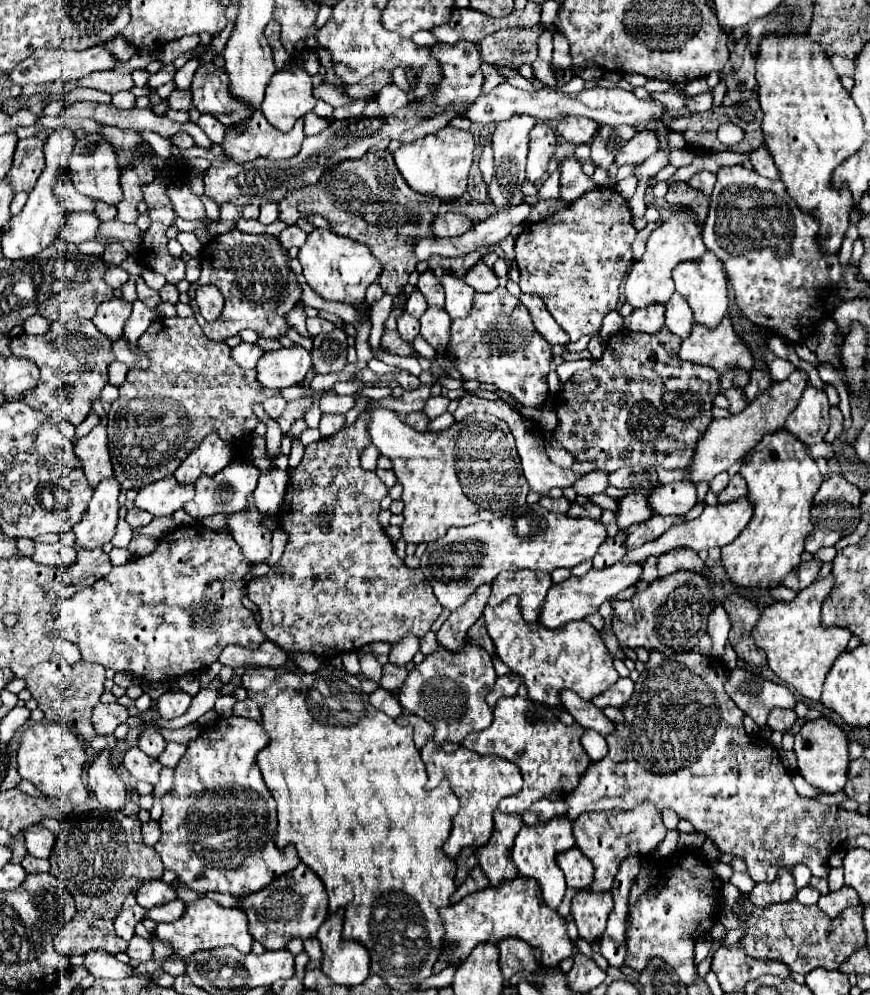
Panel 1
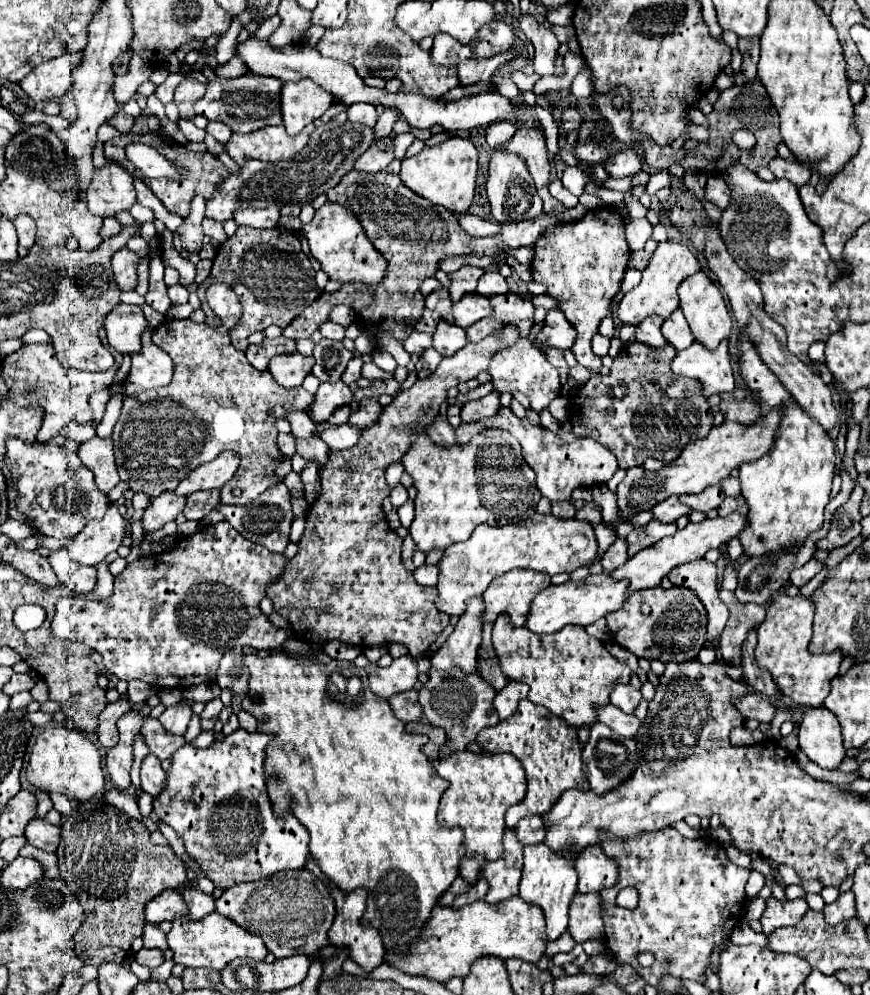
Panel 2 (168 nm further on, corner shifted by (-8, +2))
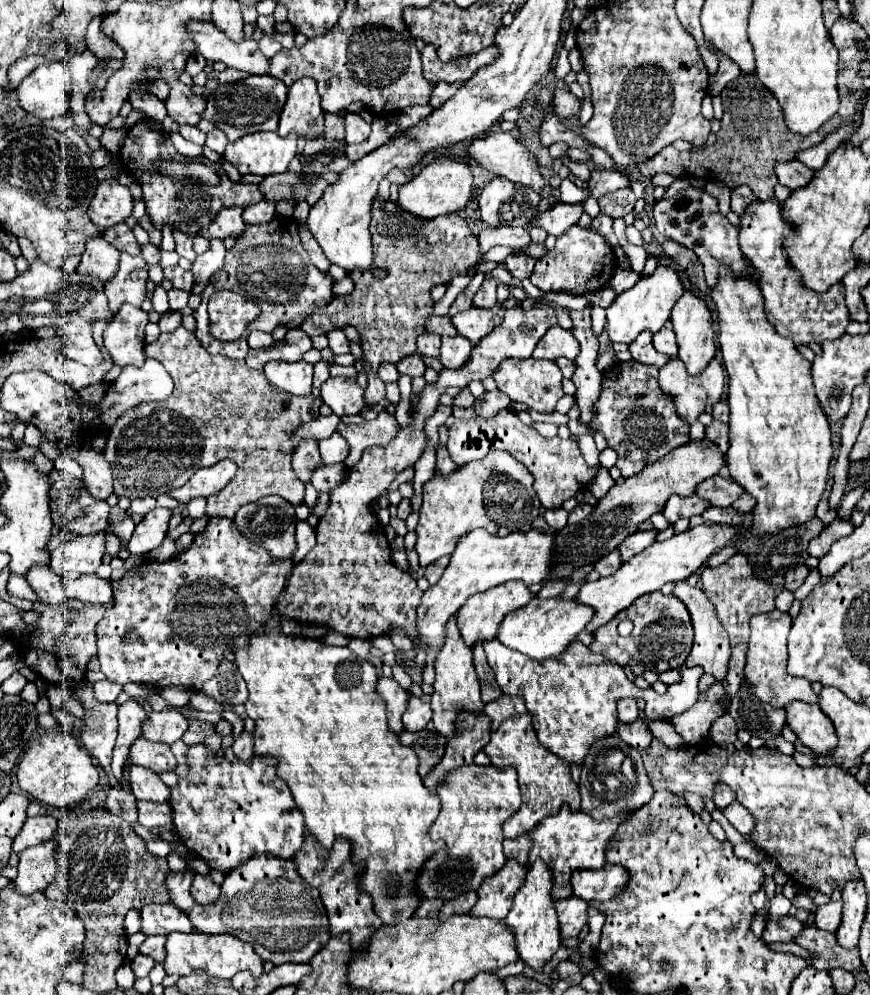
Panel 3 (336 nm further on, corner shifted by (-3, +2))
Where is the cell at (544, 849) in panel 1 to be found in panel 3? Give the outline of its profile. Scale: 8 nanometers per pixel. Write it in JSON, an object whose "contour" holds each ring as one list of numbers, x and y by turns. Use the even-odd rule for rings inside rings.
{"contour":[[535,861,531,865,531,869,527,871,527,879,525,879,523,887,515,895,513,909,505,917,507,929,515,935,515,947,517,947,519,959,527,967,535,969,537,973,543,971,547,961,555,955,555,951,561,945,559,921,557,921,557,913,555,913,555,903,551,899,551,887,553,887,553,875,551,875,549,867,543,861]]}

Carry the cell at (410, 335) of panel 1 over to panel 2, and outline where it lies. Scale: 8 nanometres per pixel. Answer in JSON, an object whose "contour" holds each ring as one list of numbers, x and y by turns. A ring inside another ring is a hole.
{"contour":[[414,329,414,331,408,335,408,339,404,341,404,349,406,349,408,353,418,353,418,355,422,355,422,351,430,347,430,341,432,341,432,335,430,335,430,333,420,333,420,331]]}

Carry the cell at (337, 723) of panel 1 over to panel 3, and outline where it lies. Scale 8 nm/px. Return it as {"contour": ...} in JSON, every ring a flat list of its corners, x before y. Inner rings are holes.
{"contour":[[269,629,263,633,253,633,249,647,247,649,239,649,235,651,235,665,239,669,239,673,243,675,247,689,249,689,249,699,245,703,247,715,255,721,255,731,253,731,253,755,259,757,275,757,277,759,277,775,287,783,287,787,293,791,295,803,301,809,301,813,305,815,305,827,307,831,323,845,323,847,331,847,333,841,337,837,347,837,351,841,353,847,353,863,367,863,367,869,363,871,363,883,361,889,365,889,367,893,371,893,373,901,375,901,375,911,381,917,383,923,399,923,405,921,409,917,413,917,415,909,417,909,417,895,415,895,415,879,419,875,419,869,423,867,423,863,441,847,435,841,431,841,429,837,429,827,433,825,433,821,439,815,439,797,435,791,429,791,419,773,417,773,417,757,413,753,411,747,403,747,399,743,397,733,389,731,387,725,387,715,385,715,385,703,381,703,381,697,377,695,377,669,375,665,371,665,365,659,359,659,355,653,349,651,349,647,331,647,325,645,321,639,309,639,309,637,295,637,295,635,285,635,279,629]]}

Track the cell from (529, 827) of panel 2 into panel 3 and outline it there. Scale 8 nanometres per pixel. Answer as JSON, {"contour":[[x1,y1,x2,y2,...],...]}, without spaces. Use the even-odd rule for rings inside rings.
{"contour":[[521,835,519,839,505,839,503,841,503,851,505,851,505,857,513,857,519,865,525,867,531,845,533,843,531,843,529,835]]}

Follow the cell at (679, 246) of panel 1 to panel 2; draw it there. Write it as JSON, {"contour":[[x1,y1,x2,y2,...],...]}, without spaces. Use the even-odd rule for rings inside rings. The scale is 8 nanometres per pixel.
{"contour":[[664,241,658,245,658,249,654,251,648,267,642,271,642,281,638,287,634,287,632,291,628,291,620,305,618,305,618,319,620,323,628,323,628,325,638,325,640,321,644,321,646,317,650,317,652,313,658,313,660,317,670,317,670,313,678,307,678,293,676,287,682,279,694,275,696,271,700,271,700,261,698,257,684,245,684,243,674,243,674,241]]}

